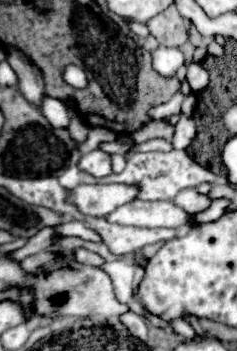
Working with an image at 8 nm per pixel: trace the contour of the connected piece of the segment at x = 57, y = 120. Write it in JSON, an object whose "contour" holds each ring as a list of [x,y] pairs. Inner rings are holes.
{"contour":[[[44,97],[42,105],[40,105],[40,111],[50,121],[50,125],[54,125],[54,127],[68,127],[70,115],[68,115],[68,107],[62,101],[58,101],[54,97]]]}

